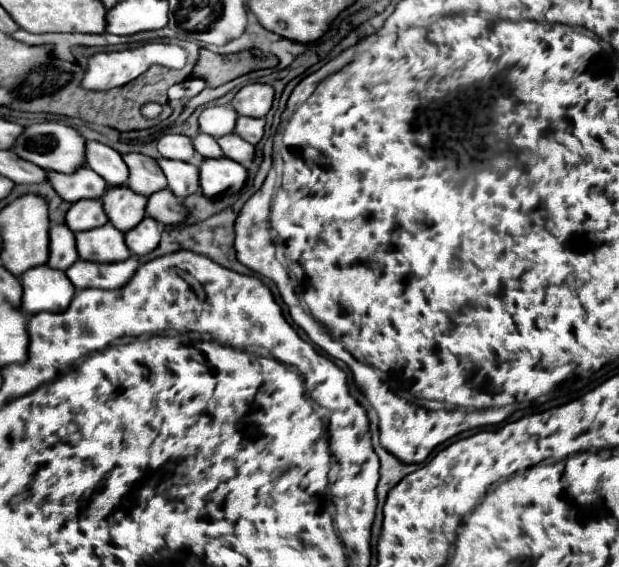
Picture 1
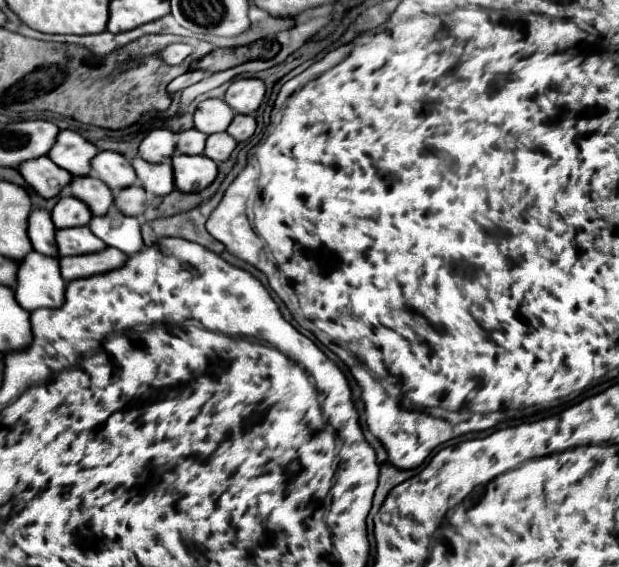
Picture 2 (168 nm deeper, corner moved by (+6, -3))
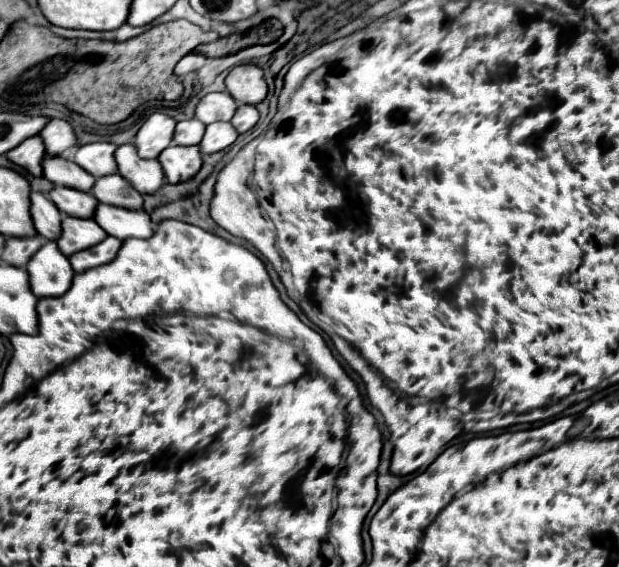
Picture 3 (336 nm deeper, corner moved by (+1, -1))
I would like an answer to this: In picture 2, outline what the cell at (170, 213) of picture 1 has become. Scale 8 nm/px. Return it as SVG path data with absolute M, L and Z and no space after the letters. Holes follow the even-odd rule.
M133 185L115 195L115 207L131 217L141 217L147 207L147 191Z

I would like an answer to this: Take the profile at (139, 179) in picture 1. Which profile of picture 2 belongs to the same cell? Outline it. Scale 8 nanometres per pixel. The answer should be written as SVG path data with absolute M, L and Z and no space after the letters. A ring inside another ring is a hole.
M101 151L95 161L91 161L93 173L115 193L131 187L137 183L137 173L129 159L125 159L121 153L115 151Z

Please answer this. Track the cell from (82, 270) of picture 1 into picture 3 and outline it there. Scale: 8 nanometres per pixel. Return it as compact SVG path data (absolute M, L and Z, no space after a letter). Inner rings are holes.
M106 237L102 243L98 243L96 247L90 247L90 249L84 249L76 255L70 257L70 263L74 267L76 273L80 271L86 271L86 269L92 269L92 267L100 267L100 265L106 265L110 263L118 249L120 249L122 241L116 239L116 237Z

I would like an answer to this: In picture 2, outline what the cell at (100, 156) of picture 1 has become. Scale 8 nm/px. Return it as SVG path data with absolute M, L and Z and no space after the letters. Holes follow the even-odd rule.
M65 129L59 133L55 149L51 149L49 157L75 177L87 177L91 175L91 159L97 153L99 149L93 143L85 141L79 133Z

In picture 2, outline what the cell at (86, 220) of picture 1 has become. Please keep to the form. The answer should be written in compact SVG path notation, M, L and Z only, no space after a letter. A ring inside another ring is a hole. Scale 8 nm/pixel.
M61 197L51 217L57 229L69 229L69 227L89 225L89 221L93 219L93 213L77 197Z

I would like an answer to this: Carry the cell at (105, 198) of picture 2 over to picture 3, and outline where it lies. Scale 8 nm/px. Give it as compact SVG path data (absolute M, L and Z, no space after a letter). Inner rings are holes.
M44 155L42 159L42 175L52 181L54 185L68 185L76 187L80 191L92 191L96 179L88 175L82 167L76 167L76 163L60 157L60 155Z

